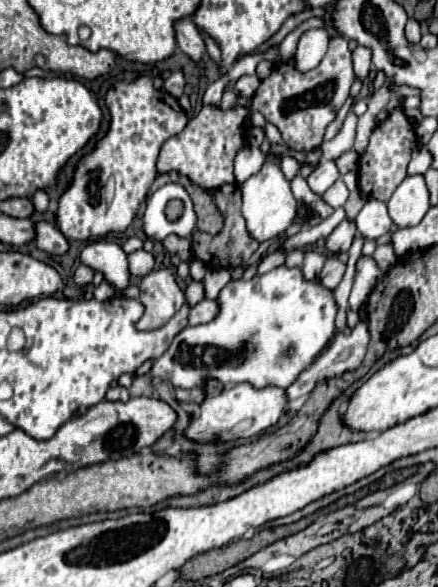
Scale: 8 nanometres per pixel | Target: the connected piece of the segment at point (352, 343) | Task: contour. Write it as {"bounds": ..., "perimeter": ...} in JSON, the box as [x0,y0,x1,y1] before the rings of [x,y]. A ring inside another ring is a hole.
{"bounds":[286,320,370,400],"perimeter":[[[364,320],[358,322],[352,334],[338,334],[328,352],[324,352],[322,358],[318,358],[308,370],[304,370],[304,374],[300,374],[300,378],[296,378],[296,382],[292,382],[292,386],[286,388],[288,400],[310,394],[320,380],[342,376],[346,370],[358,368],[366,356],[368,340],[370,334]]]}

